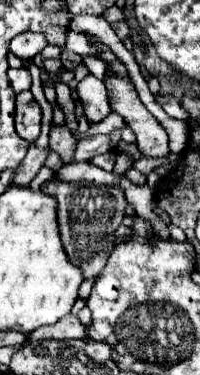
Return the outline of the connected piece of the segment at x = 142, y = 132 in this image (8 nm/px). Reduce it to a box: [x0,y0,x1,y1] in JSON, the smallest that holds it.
[87,35,169,157]

